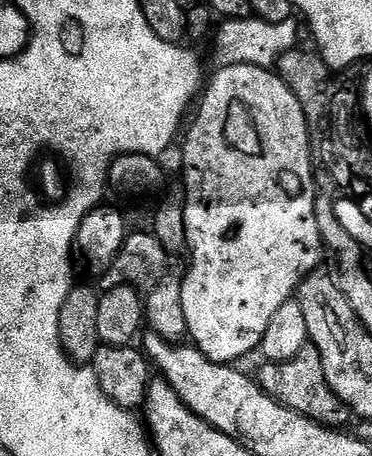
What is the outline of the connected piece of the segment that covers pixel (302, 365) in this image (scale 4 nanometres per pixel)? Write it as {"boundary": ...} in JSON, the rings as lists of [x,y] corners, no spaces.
{"boundary":[[[308,344],[293,356],[293,360],[284,362],[262,363],[257,381],[263,390],[271,398],[276,398],[282,406],[288,406],[290,410],[296,410],[297,413],[303,414],[307,418],[318,422],[321,426],[328,428],[343,428],[347,421],[352,421],[353,415],[350,408],[343,405],[340,398],[336,396],[329,388],[325,380],[325,368],[321,360],[321,352],[317,348]]]}

